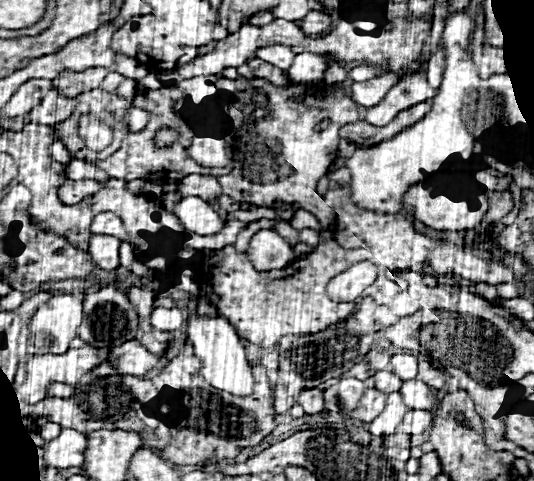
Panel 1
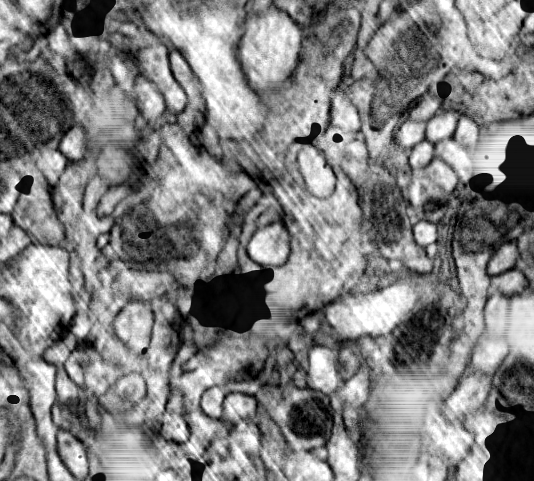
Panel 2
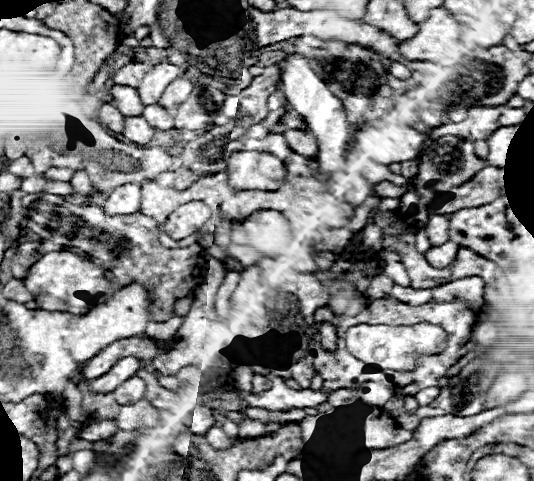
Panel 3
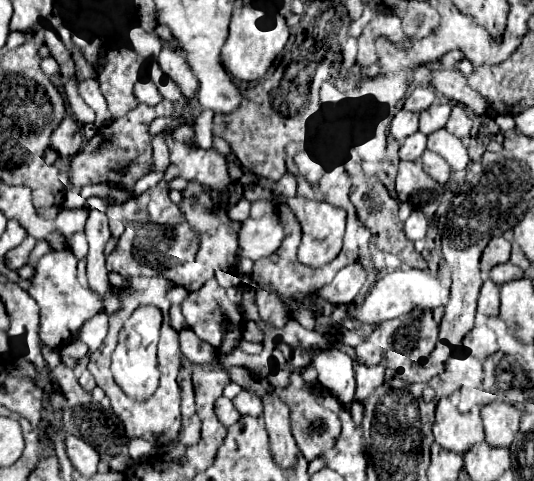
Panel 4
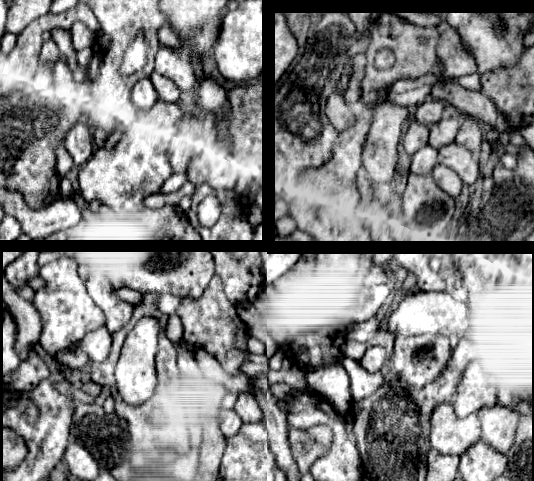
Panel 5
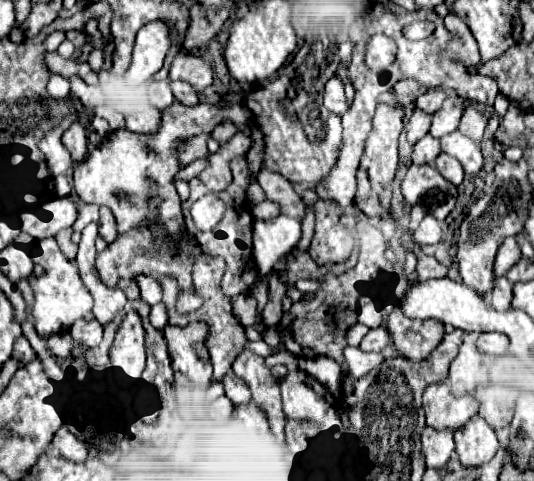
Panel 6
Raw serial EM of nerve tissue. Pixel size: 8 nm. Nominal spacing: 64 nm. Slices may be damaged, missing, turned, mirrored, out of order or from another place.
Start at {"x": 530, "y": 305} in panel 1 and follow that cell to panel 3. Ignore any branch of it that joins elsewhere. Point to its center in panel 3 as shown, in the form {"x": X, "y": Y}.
{"x": 22, "y": 166}

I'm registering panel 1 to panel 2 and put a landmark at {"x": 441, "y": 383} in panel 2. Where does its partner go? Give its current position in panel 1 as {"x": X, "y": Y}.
{"x": 168, "y": 445}

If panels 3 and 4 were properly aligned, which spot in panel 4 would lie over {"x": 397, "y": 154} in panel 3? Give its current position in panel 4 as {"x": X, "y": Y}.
{"x": 327, "y": 377}

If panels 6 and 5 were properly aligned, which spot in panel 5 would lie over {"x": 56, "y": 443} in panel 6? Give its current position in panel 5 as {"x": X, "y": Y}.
{"x": 67, "y": 457}

